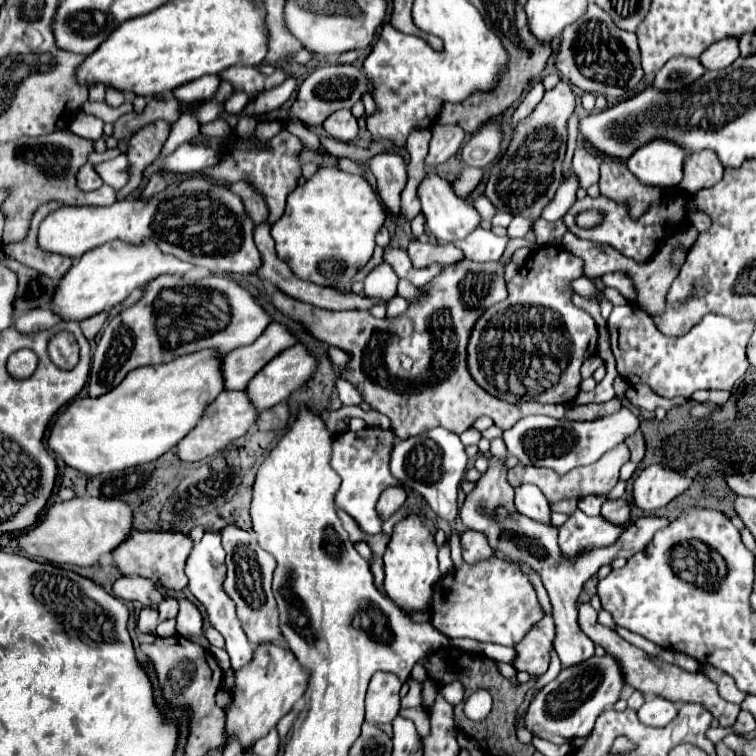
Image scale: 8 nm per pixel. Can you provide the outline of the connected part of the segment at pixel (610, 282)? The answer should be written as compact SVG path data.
M613 272L613 274L605 274L605 276L601 276L601 278L603 278L603 284L605 284L605 286L613 286L613 288L617 288L621 294L625 294L625 298L629 300L629 304L635 304L635 302L637 302L635 288L633 288L633 284L631 284L631 280L629 280L627 274L623 274L623 272Z

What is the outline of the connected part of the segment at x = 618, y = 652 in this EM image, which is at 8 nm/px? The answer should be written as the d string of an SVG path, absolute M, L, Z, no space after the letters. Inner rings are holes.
M581 604L579 606L579 626L581 626L581 630L585 630L585 634L595 644L599 644L601 648L605 648L605 652L619 662L619 668L623 670L623 680L627 684L631 684L635 690L643 692L645 696L661 696L661 698L667 698L671 702L693 702L693 704L701 704L703 708L707 708L713 714L713 718L719 720L719 726L731 728L735 724L737 714L739 714L739 706L737 704L731 704L731 702L725 702L719 696L717 686L705 674L701 674L701 672L691 674L691 672L685 672L679 666L667 664L667 662L663 662L659 658L651 658L641 648L637 648L637 646L629 644L627 640L623 640L615 630L599 624L597 622L597 610L593 610L591 604Z

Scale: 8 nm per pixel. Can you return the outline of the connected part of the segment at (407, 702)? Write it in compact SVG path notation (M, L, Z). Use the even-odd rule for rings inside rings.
M407 680L407 684L409 684L409 692L407 692L405 698L401 698L401 708L421 706L421 682Z

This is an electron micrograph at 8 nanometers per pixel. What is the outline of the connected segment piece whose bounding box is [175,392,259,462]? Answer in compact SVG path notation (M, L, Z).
M221 392L207 408L197 426L177 444L175 454L183 462L199 462L203 458L213 456L217 450L223 450L229 442L243 436L251 426L255 426L257 410L247 402L247 394L243 392Z

